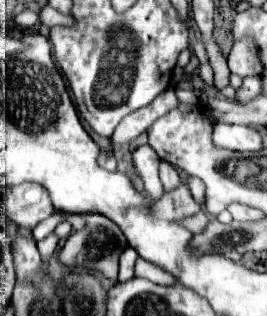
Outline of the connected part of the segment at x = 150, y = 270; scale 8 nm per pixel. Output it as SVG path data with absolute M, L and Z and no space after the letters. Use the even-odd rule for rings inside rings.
M138 257L138 261L136 261L136 277L144 277L144 279L158 283L158 285L174 285L176 283L172 275L162 273L160 267L152 265L150 261L144 261L142 257Z

